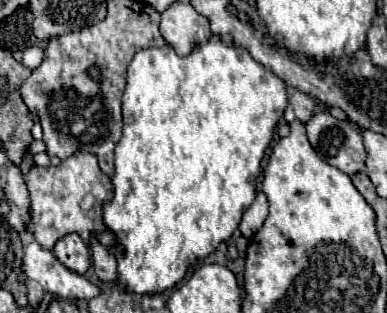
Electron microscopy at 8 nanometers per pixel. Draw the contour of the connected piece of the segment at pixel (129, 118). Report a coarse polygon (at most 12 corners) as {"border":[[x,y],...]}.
{"border":[[211,38],[127,66],[105,228],[173,288],[233,236],[285,82]]}

